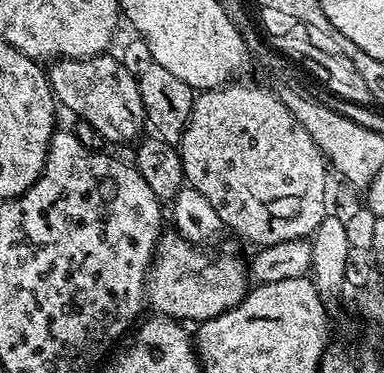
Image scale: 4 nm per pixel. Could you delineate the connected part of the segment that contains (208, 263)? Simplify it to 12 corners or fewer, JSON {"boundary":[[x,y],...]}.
{"boundary":[[161,233],[147,305],[193,324],[237,306],[246,262]]}

